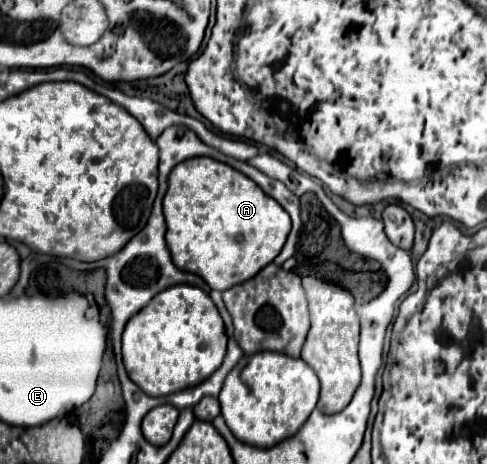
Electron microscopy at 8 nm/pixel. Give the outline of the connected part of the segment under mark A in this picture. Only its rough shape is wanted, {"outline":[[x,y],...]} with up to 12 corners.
{"outline":[[211,157],[171,171],[173,263],[217,291],[279,255],[289,215]]}

